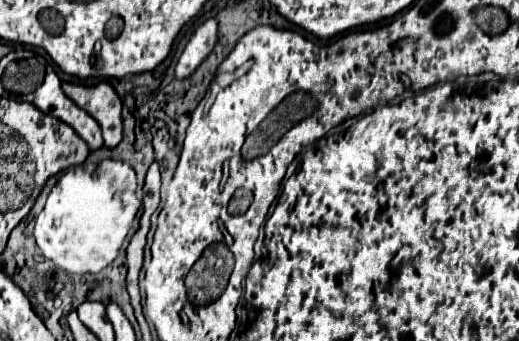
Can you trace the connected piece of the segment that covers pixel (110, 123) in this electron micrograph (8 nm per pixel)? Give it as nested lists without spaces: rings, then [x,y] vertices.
[[[106,81],[94,87],[64,83],[62,89],[66,97],[96,119],[104,135],[104,147],[114,149],[122,141],[122,101],[112,85]]]

